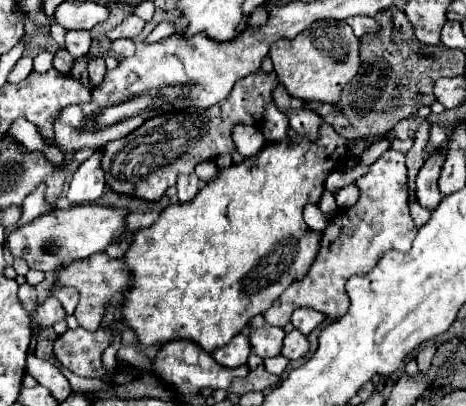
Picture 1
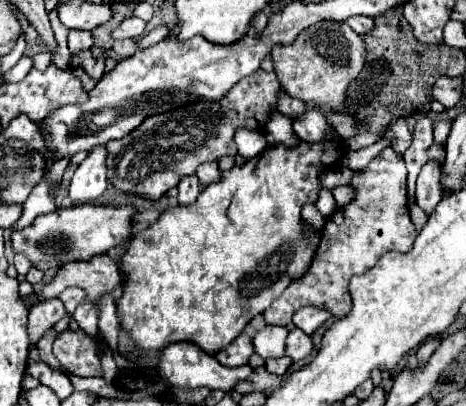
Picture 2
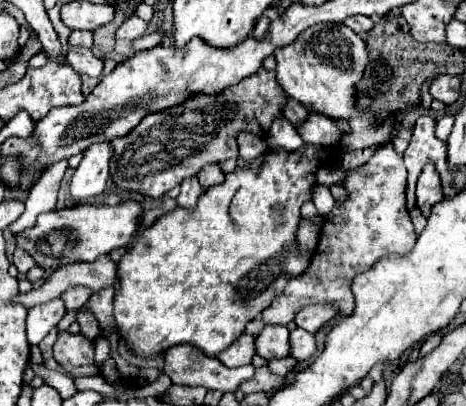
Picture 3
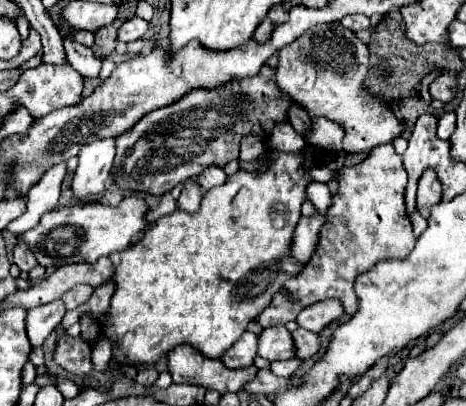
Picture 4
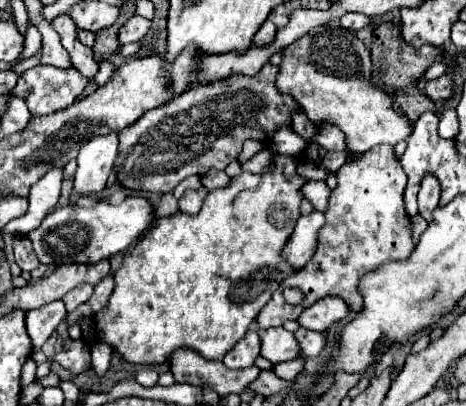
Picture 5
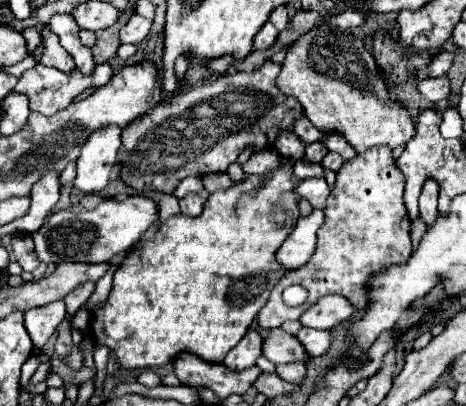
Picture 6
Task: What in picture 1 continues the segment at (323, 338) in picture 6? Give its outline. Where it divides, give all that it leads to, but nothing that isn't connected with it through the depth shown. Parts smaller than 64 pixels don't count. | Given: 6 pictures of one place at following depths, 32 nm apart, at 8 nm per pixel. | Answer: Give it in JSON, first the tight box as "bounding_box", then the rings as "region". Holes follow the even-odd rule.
{"bounding_box":[282,330,310,360],"region":[[[292,330],[292,332],[286,334],[286,338],[284,338],[282,356],[290,358],[290,360],[298,360],[298,358],[304,358],[304,356],[308,354],[308,348],[310,348],[308,338],[306,338],[302,332]]]}

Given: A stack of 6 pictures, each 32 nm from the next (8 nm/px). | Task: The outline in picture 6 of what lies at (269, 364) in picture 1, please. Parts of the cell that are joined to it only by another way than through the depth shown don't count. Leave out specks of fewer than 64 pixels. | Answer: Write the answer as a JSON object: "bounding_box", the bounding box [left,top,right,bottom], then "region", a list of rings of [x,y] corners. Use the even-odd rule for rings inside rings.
{"bounding_box":[276,364,306,384],"region":[[[286,364],[284,368],[276,368],[276,374],[290,384],[302,384],[306,378],[304,364]]]}

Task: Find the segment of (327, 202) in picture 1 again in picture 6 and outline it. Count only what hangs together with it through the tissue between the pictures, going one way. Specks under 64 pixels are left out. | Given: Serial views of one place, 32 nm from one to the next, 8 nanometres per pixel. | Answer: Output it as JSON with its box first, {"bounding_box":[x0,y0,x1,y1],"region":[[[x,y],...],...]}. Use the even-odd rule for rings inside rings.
{"bounding_box":[294,176,330,208],"region":[[[322,176],[320,178],[306,178],[296,186],[294,192],[300,198],[306,198],[314,208],[324,208],[326,198],[330,194],[330,186],[326,184],[326,180]]]}

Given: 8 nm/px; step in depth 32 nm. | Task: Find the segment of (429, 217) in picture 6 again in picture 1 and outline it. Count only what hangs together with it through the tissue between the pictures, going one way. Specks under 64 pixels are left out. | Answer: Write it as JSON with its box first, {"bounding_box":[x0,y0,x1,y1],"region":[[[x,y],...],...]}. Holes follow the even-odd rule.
{"bounding_box":[416,160,444,212],"region":[[[426,160],[424,168],[420,170],[420,176],[416,178],[416,200],[420,202],[422,208],[426,208],[430,212],[442,200],[442,194],[440,194],[440,188],[438,188],[442,162],[444,160]]]}

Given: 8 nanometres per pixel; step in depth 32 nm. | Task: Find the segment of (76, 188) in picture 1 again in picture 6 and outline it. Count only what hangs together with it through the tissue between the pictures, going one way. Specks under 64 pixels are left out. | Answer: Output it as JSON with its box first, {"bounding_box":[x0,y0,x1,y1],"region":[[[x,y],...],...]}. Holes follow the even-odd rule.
{"bounding_box":[74,124,122,192],"region":[[[116,124],[104,126],[88,136],[78,160],[78,176],[74,186],[82,192],[100,192],[106,188],[116,154],[120,148],[122,128]]]}

